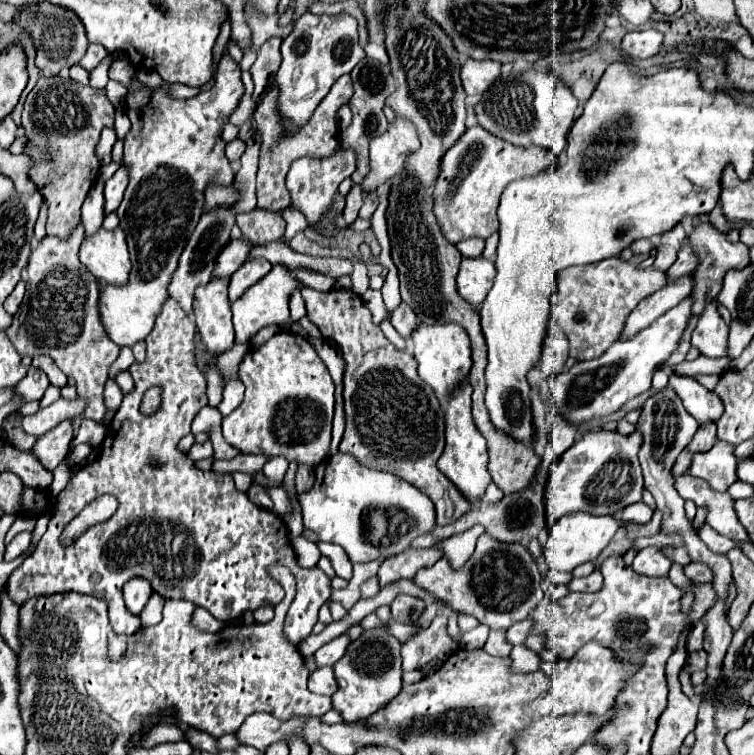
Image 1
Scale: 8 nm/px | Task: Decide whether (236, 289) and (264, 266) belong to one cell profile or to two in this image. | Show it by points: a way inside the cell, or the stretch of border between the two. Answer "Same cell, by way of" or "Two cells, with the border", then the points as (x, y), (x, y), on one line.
Same cell, by way of (251, 279)

